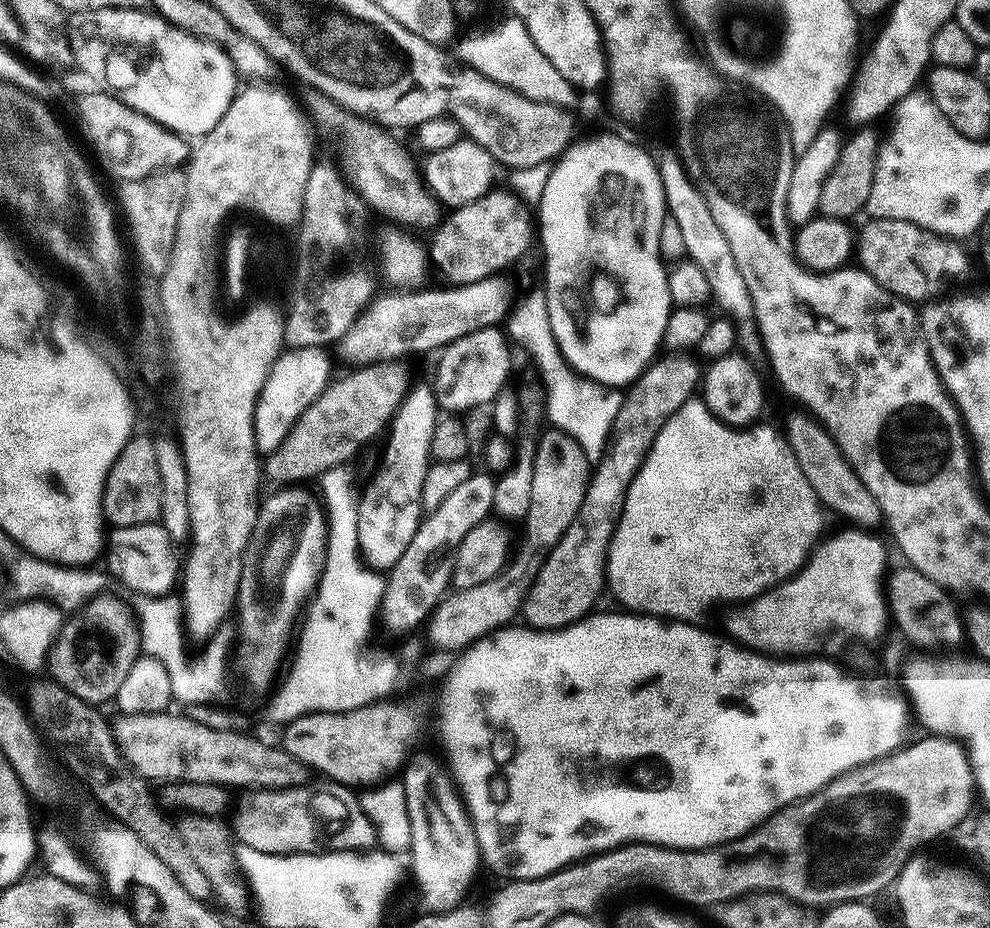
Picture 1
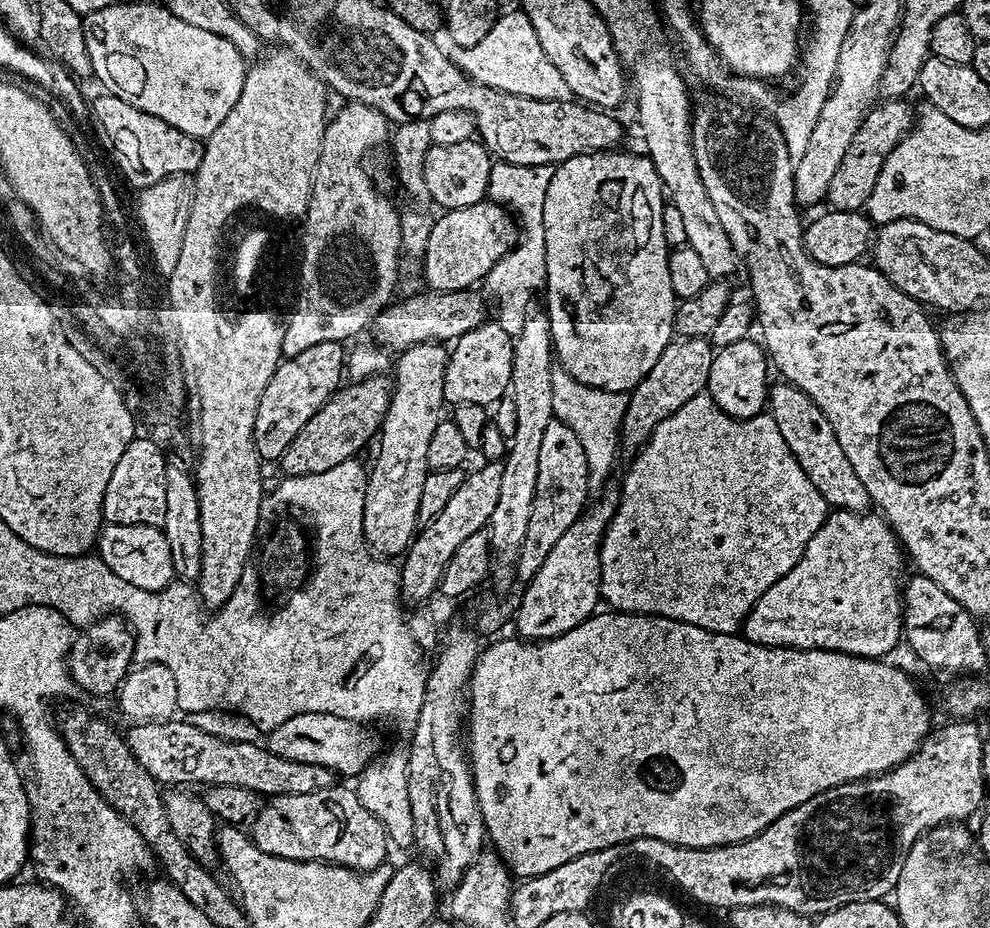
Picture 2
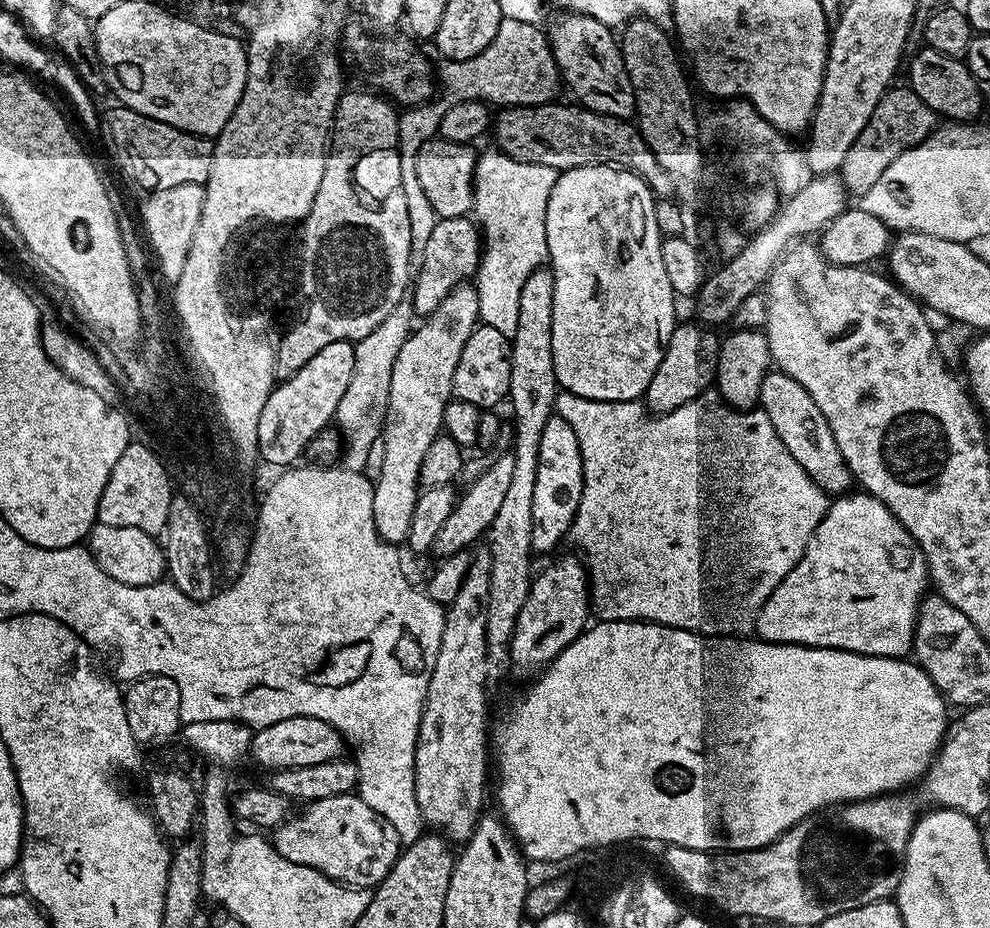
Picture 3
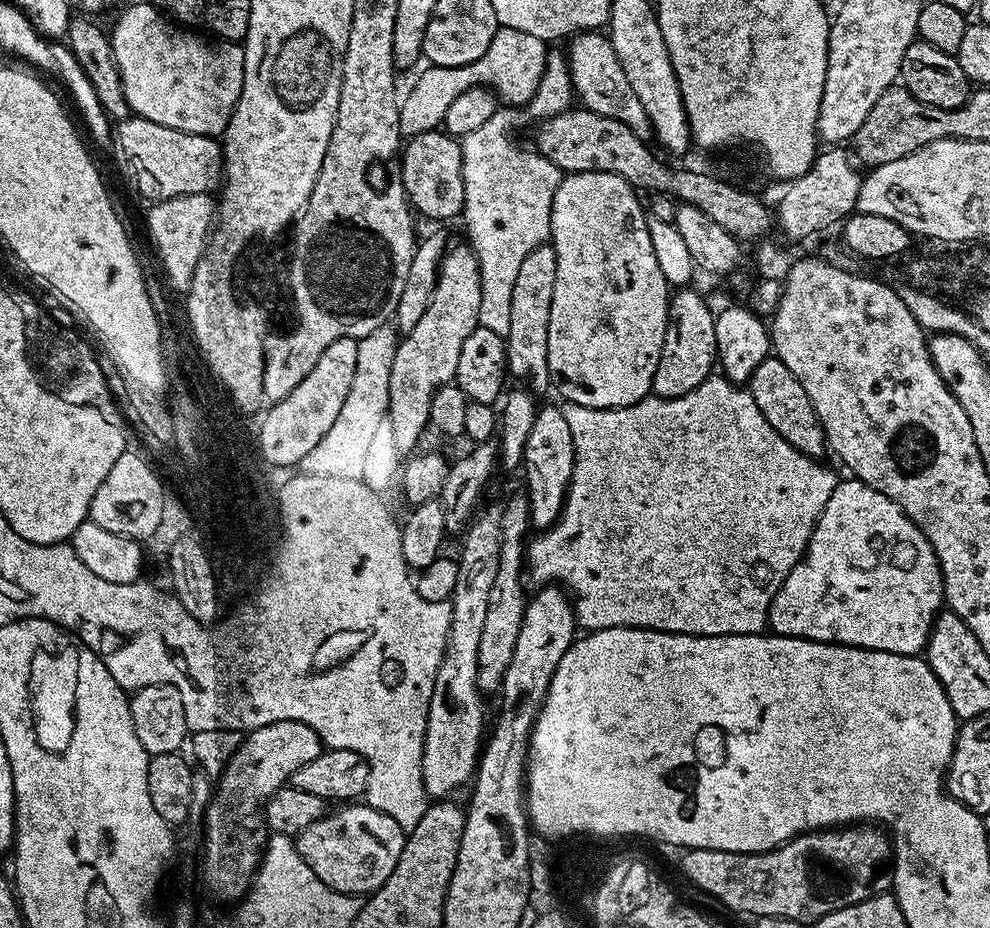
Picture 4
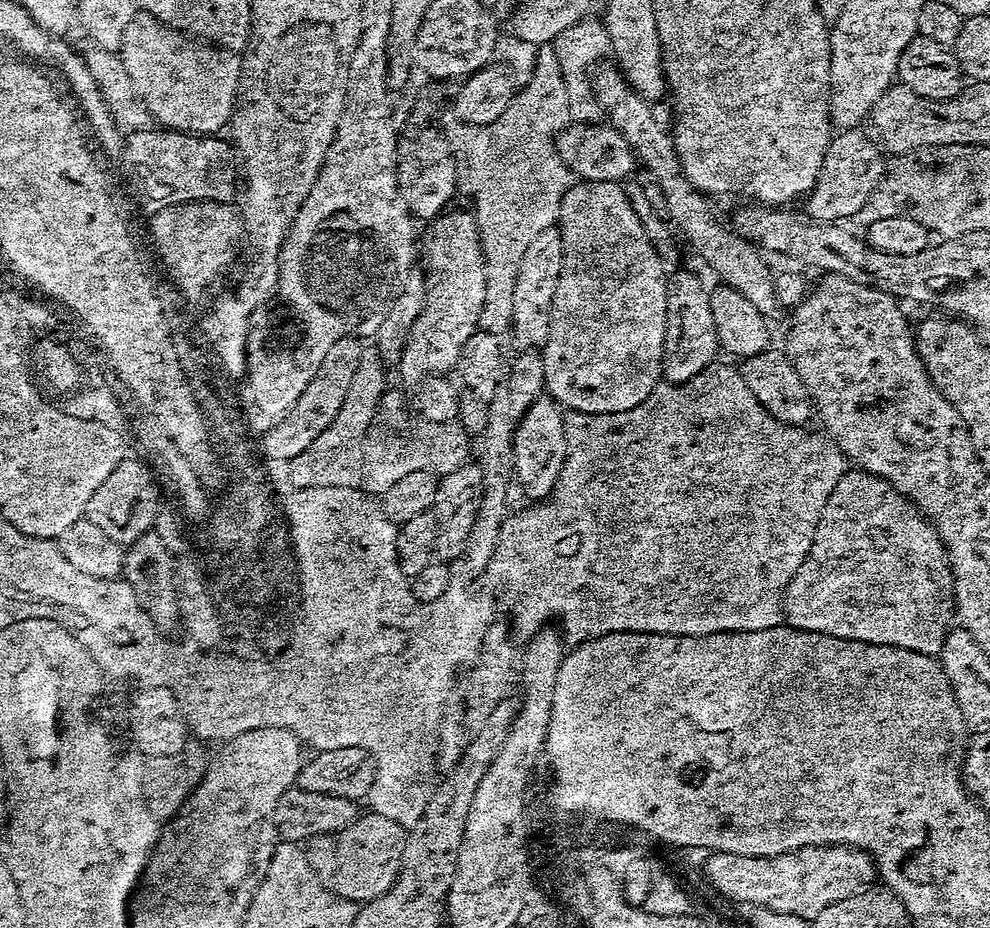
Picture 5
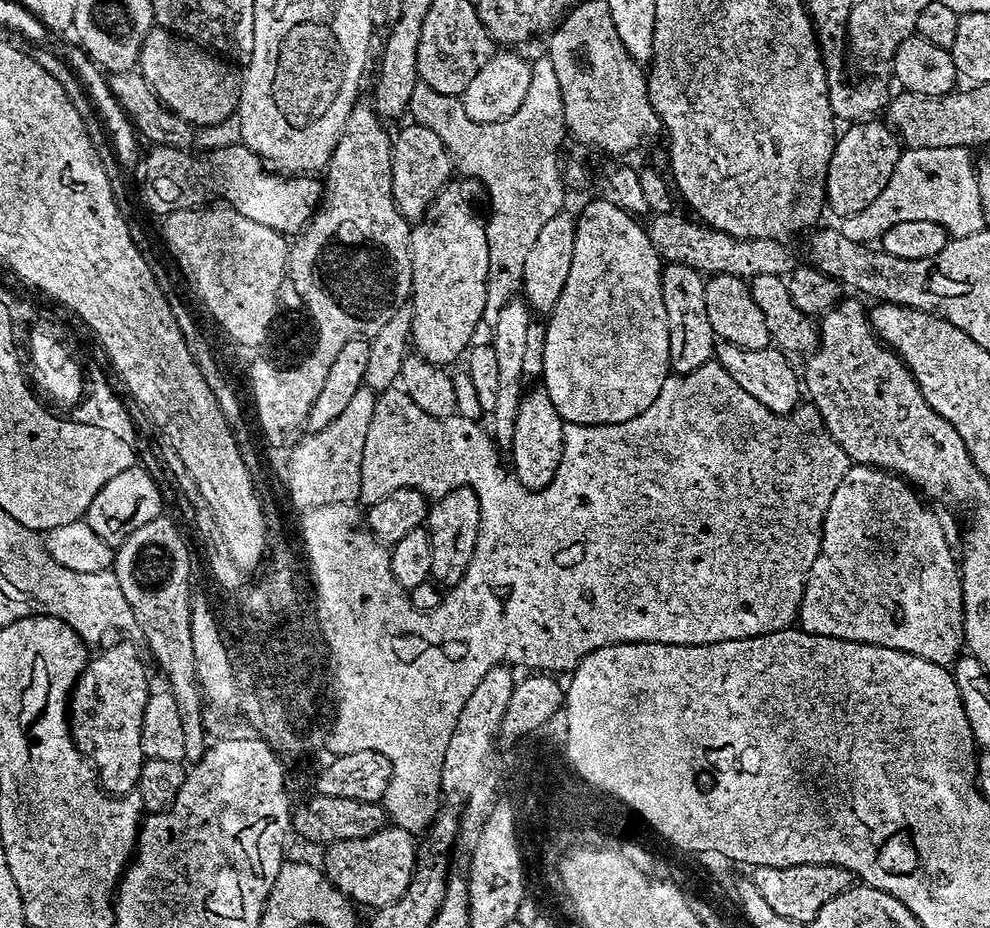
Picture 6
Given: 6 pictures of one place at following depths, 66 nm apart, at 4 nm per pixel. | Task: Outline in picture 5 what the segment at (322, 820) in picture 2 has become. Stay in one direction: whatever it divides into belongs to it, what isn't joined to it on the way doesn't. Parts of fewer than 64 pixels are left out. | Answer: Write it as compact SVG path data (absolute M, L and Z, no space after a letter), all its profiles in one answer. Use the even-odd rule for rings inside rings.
M359 815L346 830L307 841L306 855L314 874L335 896L367 902L386 894L400 874L406 829L390 818Z

